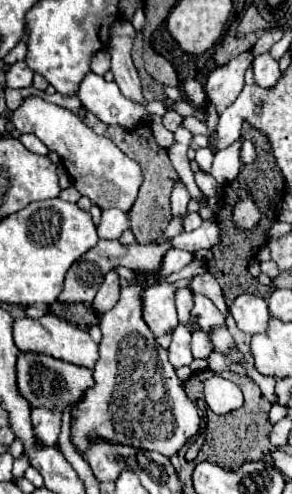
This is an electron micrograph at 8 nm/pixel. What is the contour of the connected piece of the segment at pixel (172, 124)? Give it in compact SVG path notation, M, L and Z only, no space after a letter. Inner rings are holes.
M169 110L162 117L163 125L171 132L175 132L182 123L183 118L173 110Z

